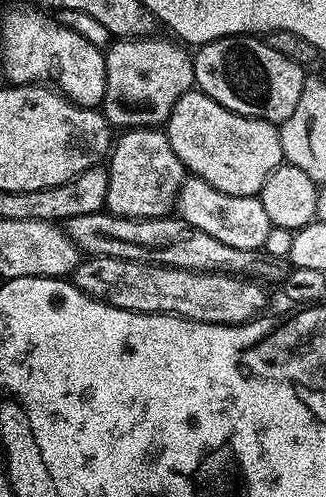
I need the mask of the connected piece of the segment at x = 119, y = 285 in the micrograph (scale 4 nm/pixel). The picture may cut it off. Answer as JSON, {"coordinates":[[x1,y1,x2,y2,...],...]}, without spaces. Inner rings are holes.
{"coordinates":[[91,257,79,260,78,266,72,274,72,283,82,293,94,298,95,301,105,301,112,307,117,309,127,309,133,313,172,313,175,317,187,317,193,321,203,321,204,323,212,323,213,325,237,325,245,326,245,321,250,321,262,308,266,305,266,293,261,284,257,280,247,279,245,276,231,276,229,273,189,273,187,269,173,269,167,265,147,265,144,261,125,261,124,259,112,259,111,257]]}

